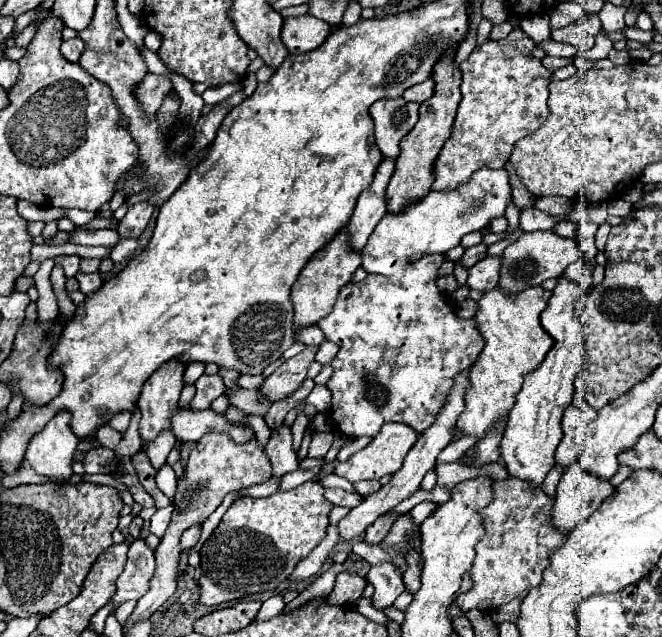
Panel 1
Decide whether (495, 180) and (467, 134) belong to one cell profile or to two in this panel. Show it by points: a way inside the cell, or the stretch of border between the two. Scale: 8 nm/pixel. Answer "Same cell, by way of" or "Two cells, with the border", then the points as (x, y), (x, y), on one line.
Two cells, with the border (431, 190), (439, 192), (456, 190), (459, 186), (466, 184), (476, 171), (484, 167), (492, 168), (493, 170), (504, 168)

